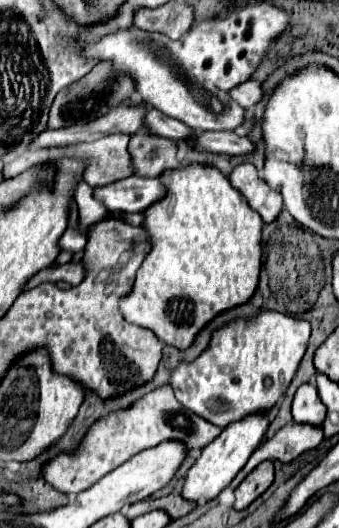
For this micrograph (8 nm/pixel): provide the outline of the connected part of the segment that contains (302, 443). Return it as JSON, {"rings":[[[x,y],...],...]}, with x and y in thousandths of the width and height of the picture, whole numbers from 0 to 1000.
{"rings":[[[841,805],[835,813],[817,816],[817,824],[782,839],[764,843],[764,850],[735,866],[729,881],[705,892],[705,900],[687,907],[670,926],[652,932],[652,956],[673,964],[687,962],[693,949],[690,928],[705,922],[705,915],[776,873],[835,873],[858,877],[876,869],[888,858],[929,850],[953,835],[953,816],[947,809],[912,809],[912,805]]]}

